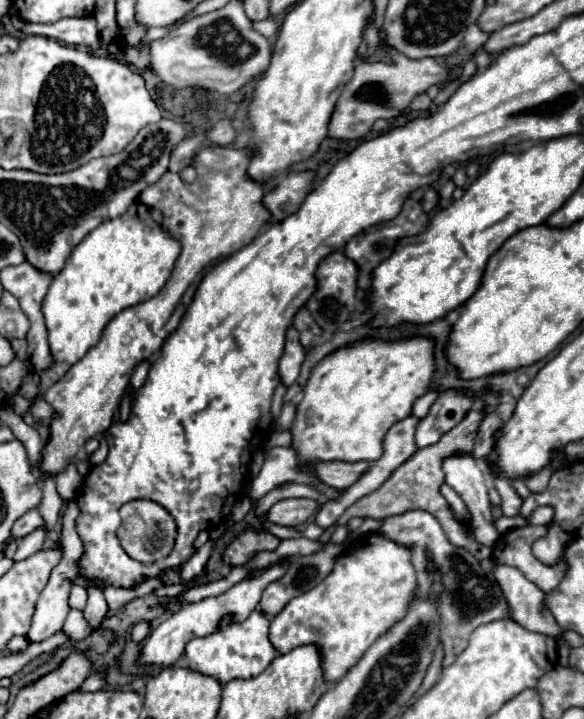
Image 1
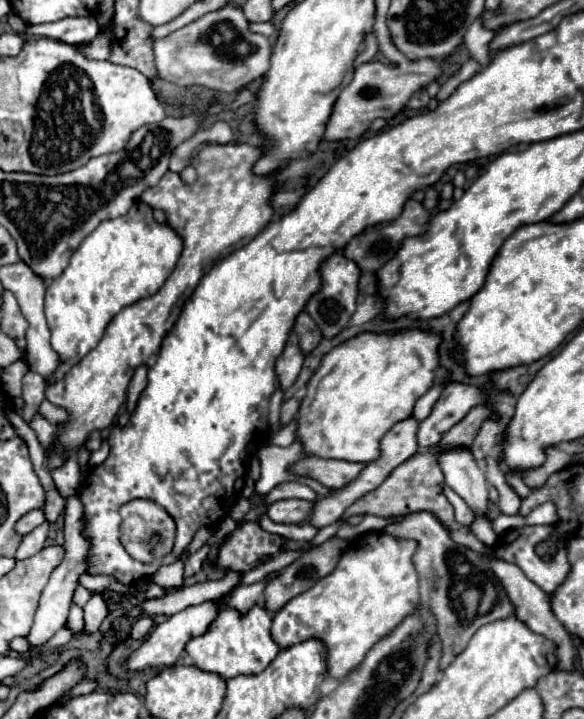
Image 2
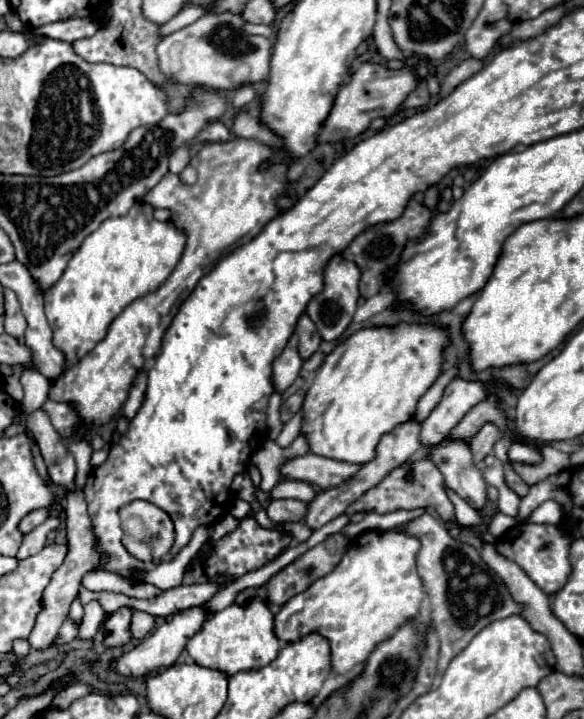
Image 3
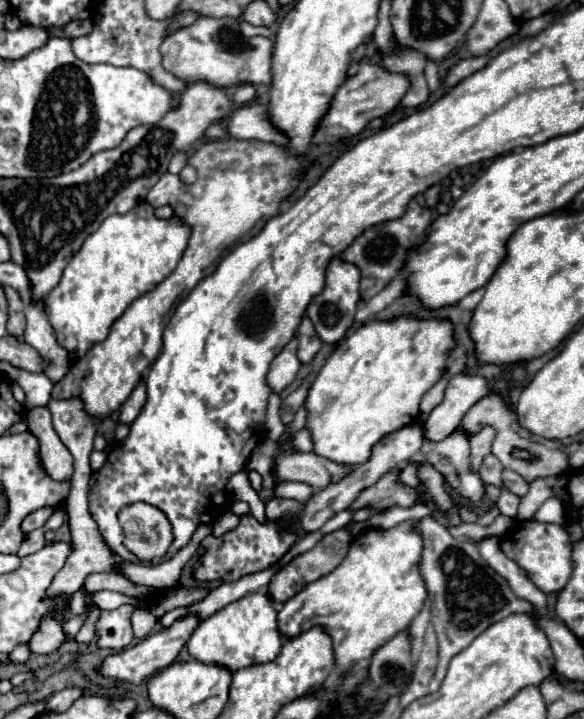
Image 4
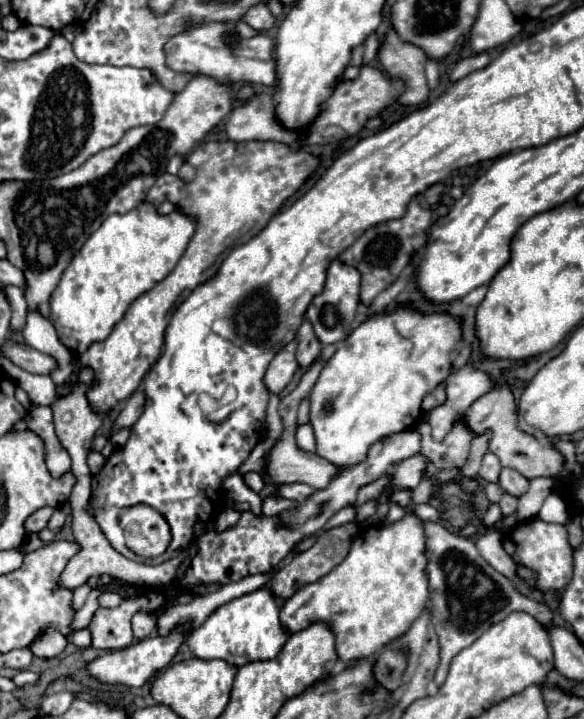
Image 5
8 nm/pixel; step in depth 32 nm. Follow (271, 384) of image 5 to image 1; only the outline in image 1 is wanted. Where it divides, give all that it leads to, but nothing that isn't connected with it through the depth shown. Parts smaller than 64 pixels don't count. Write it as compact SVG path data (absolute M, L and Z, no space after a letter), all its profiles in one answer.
M288 328L284 354L280 358L280 368L278 368L278 374L286 386L290 386L298 378L304 356L306 356L306 350L300 344L300 334L296 332L296 328Z

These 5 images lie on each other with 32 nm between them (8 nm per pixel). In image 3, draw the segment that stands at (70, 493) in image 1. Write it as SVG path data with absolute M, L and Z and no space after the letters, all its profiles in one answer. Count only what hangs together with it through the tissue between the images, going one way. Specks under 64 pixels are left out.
M36 410L26 420L26 426L30 432L34 432L34 438L42 450L52 482L62 486L64 492L72 492L76 478L76 462L74 456L68 452L66 444L60 440L60 434L50 424L48 414L44 410Z

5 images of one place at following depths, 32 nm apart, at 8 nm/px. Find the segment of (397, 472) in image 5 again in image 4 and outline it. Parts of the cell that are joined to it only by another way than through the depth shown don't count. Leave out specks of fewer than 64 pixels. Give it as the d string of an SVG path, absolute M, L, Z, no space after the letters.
M408 462L400 470L400 480L404 480L404 484L408 486L416 486L416 462Z

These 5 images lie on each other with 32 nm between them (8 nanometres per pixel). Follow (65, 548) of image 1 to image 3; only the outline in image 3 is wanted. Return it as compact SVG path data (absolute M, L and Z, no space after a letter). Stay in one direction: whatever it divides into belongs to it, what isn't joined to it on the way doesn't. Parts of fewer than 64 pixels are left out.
M90 432L74 442L74 440L68 440L66 442L68 450L74 454L76 458L76 464L78 464L78 474L76 474L76 490L70 492L66 496L66 504L64 504L64 516L66 516L66 546L68 546L68 554L64 558L64 564L52 574L50 578L50 584L46 586L44 594L42 594L42 608L36 616L36 624L28 636L28 642L34 650L44 650L48 648L62 622L68 618L68 608L74 600L74 596L78 594L78 588L80 588L80 580L86 572L90 570L96 570L100 568L100 556L96 556L96 538L92 536L92 524L88 524L88 512L86 512L86 504L84 504L84 494L82 494L82 488L86 484L86 478L88 478L88 472L90 472L90 454L92 454L92 448L90 448Z

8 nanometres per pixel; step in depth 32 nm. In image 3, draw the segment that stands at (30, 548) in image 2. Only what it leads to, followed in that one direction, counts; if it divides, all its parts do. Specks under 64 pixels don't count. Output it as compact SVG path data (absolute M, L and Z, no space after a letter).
M48 518L44 524L40 524L40 526L34 528L30 534L26 534L24 540L22 540L22 544L20 544L22 548L18 550L16 558L22 560L22 558L28 558L28 556L32 556L32 554L38 554L38 552L44 548L44 544L46 544L48 532L54 530L54 528L58 528L58 524L60 524L60 518Z

